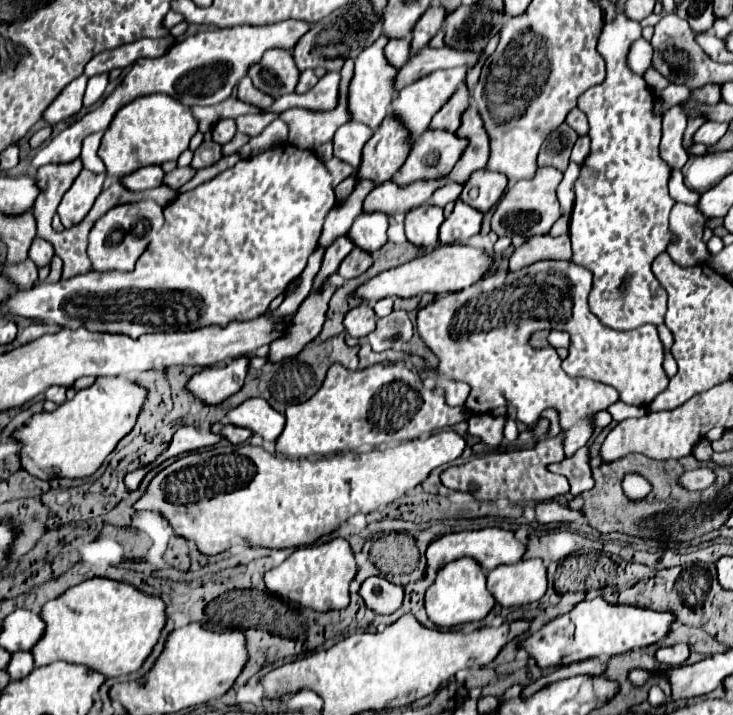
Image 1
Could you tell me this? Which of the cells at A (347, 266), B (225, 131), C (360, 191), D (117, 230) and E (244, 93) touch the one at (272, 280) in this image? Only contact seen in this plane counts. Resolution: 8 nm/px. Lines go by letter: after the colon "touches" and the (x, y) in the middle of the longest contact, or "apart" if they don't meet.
A: apart
B: apart
C: touches (323, 224)
D: touches (140, 255)
E: apart

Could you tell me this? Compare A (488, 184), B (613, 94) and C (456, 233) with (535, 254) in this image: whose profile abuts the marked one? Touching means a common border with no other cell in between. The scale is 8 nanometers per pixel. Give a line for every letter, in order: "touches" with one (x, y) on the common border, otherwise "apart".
A: apart
B: touches (570, 246)
C: apart

